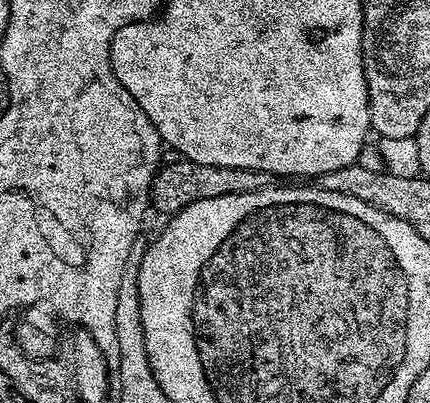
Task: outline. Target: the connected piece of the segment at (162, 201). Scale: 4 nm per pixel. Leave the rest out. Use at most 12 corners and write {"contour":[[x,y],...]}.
{"contour":[[172,159],[152,181],[150,205],[175,215],[200,199],[246,195],[270,173]]}

